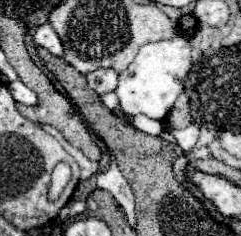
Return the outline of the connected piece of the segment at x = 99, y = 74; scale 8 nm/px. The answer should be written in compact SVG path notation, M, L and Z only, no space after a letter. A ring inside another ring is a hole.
M95 69L87 73L87 83L95 93L107 93L117 87L117 73L113 69Z

